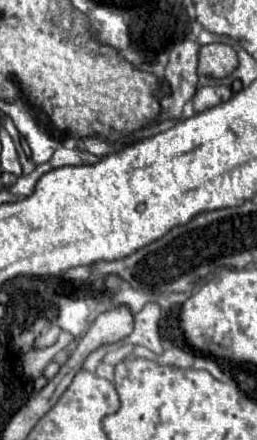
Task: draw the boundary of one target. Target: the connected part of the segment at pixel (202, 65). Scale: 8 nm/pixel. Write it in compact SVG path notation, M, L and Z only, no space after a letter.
M223 43L205 45L199 51L199 75L213 77L213 79L225 79L237 69L237 53Z

